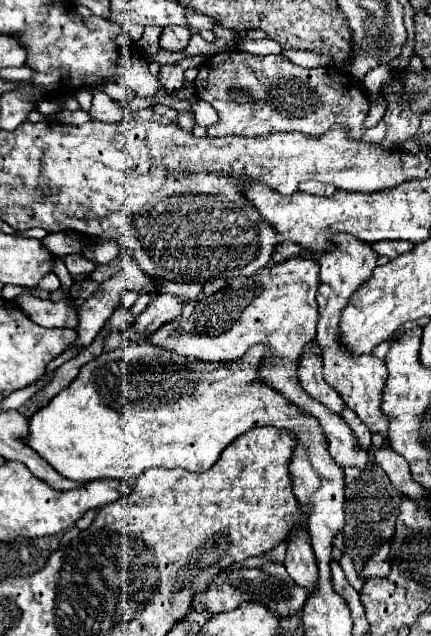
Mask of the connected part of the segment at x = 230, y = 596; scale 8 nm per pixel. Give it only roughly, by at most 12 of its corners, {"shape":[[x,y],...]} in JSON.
{"shape":[[247,558],[219,572],[195,608],[231,612],[259,602],[279,620],[307,590],[283,564]]}

